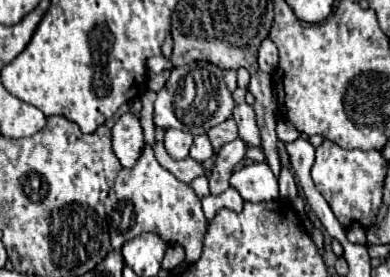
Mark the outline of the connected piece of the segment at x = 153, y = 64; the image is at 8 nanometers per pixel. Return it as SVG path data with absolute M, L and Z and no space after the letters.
M153 56L147 61L147 74L148 76L159 74L165 70L165 67L171 67L169 59L163 59L163 56Z

